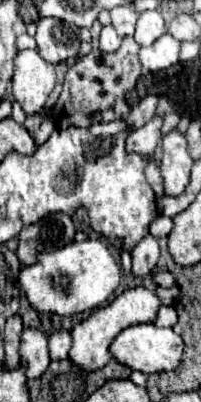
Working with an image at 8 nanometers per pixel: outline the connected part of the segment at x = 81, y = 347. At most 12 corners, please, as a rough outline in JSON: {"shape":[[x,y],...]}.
{"shape":[[129,289],[73,327],[69,359],[97,371],[127,327],[155,321],[159,297]]}

